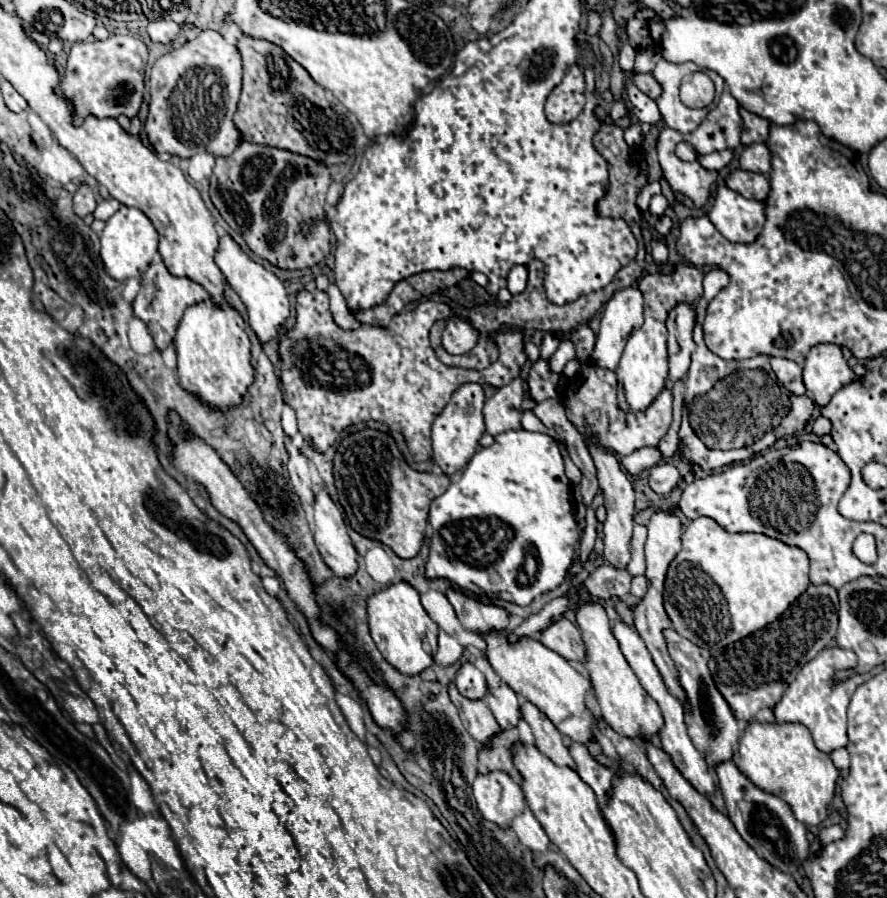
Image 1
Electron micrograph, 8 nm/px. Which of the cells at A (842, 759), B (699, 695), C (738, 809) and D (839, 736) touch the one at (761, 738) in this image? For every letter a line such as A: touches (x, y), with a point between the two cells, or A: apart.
A: touches (833, 763)
B: touches (736, 746)
C: touches (770, 793)
D: touches (808, 729)

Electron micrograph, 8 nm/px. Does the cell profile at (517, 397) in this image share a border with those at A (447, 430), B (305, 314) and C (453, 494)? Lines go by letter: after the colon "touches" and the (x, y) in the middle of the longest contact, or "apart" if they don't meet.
A: touches (483, 416)
B: touches (508, 382)
C: touches (507, 431)

